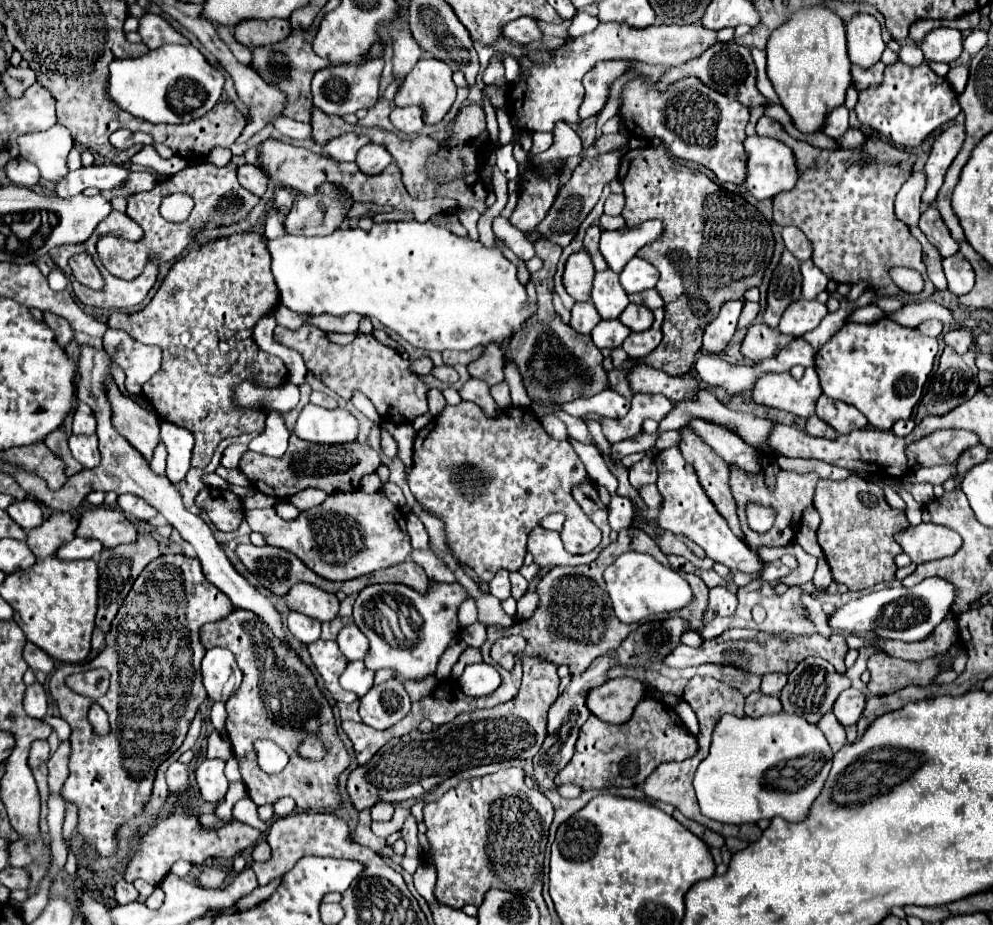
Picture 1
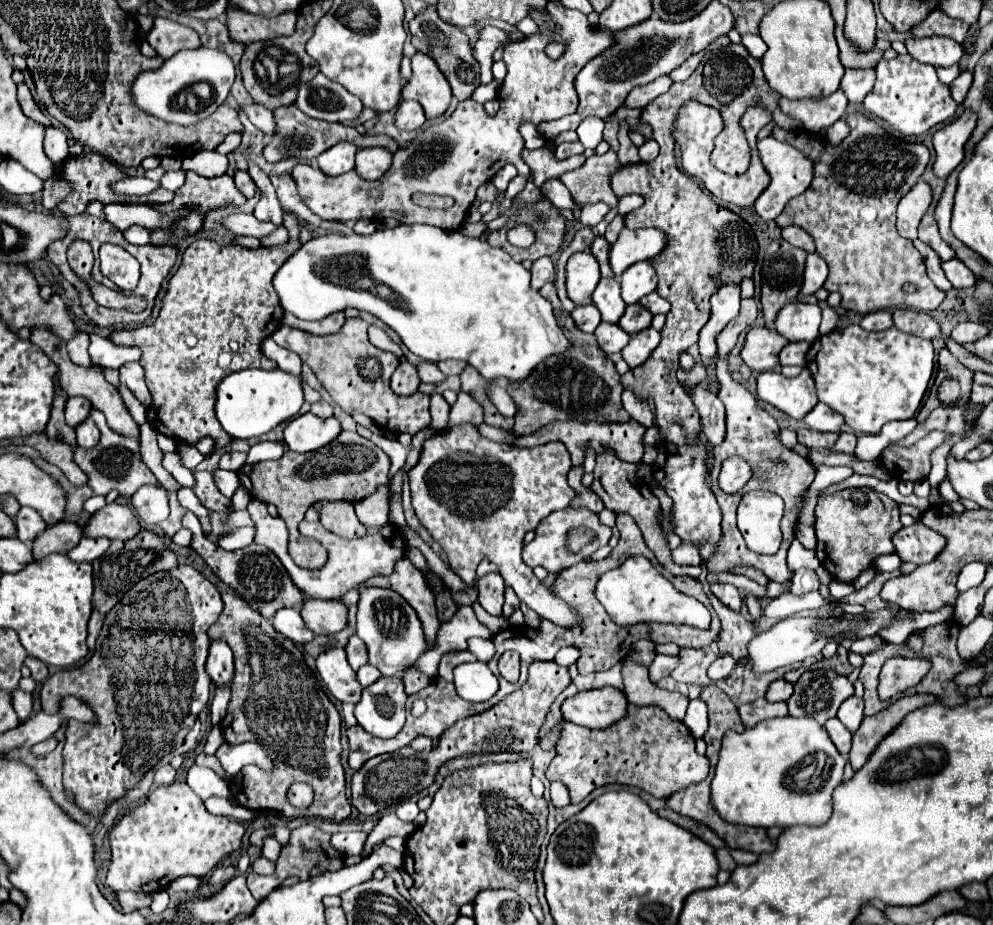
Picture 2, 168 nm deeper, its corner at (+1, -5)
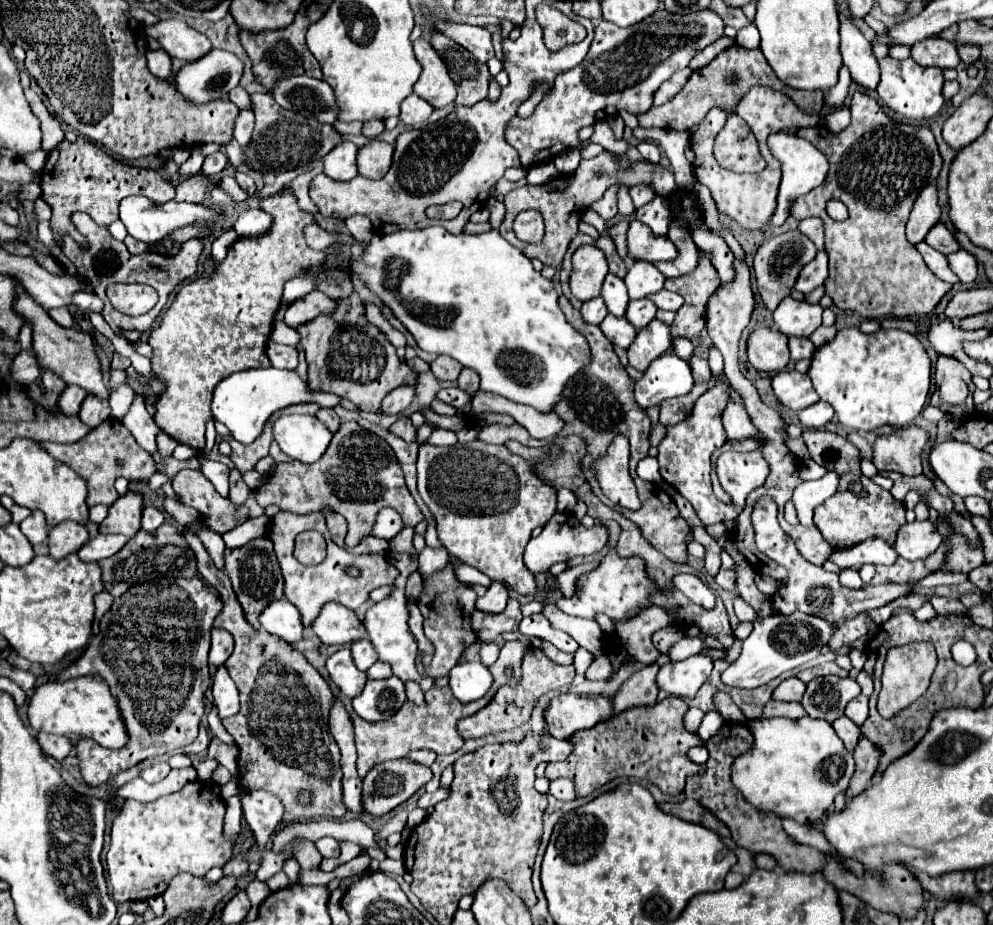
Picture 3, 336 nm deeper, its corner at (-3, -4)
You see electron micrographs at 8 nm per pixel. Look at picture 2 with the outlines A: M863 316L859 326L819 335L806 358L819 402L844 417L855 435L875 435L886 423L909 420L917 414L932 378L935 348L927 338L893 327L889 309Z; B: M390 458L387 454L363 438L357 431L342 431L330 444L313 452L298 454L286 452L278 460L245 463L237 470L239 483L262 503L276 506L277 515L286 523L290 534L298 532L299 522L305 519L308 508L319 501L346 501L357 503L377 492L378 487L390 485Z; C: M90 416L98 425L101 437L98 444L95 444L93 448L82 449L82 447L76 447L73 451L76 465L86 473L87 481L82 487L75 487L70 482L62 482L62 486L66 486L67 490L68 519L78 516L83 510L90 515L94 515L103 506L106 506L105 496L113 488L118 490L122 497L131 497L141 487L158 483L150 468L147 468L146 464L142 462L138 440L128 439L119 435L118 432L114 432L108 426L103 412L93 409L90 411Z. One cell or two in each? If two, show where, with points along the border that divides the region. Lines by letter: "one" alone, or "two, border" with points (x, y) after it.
A: two, border (859, 326), (868, 331), (880, 331), (887, 327), (893, 327)
B: one
C: two, border (104, 496), (99, 494), (91, 496), (82, 505), (83, 509)

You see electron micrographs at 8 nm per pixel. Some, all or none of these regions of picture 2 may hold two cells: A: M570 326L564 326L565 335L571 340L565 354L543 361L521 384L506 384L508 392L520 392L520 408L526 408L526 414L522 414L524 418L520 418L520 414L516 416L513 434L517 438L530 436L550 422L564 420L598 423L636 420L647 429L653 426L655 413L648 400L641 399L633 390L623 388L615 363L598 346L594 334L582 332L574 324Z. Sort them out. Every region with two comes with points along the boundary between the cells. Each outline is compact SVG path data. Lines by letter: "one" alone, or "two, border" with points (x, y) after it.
A: two, border (624, 388), (620, 397), (621, 403), (623, 409), (633, 419)

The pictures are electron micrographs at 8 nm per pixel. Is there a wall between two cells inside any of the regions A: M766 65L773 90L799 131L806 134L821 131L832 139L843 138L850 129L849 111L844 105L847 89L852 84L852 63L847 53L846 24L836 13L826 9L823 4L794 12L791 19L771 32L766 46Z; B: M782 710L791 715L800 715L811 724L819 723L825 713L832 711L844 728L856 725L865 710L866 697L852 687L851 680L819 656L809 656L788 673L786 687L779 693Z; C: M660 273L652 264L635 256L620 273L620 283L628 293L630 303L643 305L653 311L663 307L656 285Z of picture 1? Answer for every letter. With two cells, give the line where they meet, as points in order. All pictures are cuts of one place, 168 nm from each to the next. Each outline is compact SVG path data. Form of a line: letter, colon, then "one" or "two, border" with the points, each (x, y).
A: two, border (843, 106), (837, 106), (826, 117), (822, 128), (823, 131)
B: two, border (851, 687), (846, 688), (836, 697), (831, 707), (832, 710)
C: two, border (655, 288), (648, 288), (628, 294)

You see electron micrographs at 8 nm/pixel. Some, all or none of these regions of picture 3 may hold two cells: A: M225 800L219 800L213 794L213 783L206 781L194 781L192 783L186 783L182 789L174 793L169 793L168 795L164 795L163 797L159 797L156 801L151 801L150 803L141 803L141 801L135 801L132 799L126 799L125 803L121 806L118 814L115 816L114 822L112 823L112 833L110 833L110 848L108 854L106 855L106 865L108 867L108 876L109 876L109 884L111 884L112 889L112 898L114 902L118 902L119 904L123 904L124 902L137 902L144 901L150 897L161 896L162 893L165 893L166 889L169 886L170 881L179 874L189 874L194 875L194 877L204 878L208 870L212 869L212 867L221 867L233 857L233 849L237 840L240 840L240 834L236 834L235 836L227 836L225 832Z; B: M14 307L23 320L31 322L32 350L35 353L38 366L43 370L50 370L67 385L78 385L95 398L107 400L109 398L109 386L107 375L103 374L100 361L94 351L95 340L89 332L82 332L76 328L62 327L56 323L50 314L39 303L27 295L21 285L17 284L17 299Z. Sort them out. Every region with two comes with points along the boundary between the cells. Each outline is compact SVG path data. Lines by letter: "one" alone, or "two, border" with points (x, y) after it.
A: one
B: one

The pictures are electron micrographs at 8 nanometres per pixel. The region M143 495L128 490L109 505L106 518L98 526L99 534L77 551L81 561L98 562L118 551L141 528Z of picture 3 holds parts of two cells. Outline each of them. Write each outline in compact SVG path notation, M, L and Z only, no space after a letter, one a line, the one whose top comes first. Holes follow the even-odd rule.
M128 490L109 505L106 518L98 526L99 534L121 534L135 537L141 528L143 495Z
M98 534L77 551L78 558L81 561L98 562L118 554L127 542L128 538L121 534Z

